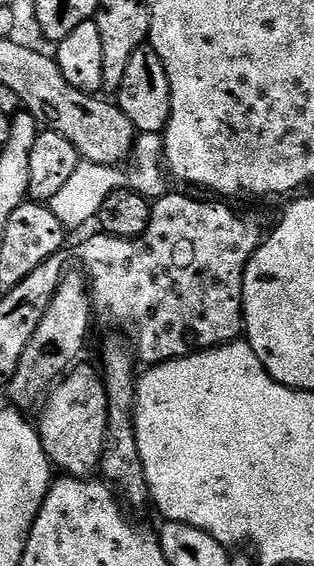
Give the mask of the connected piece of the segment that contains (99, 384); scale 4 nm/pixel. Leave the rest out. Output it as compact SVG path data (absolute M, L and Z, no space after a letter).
M82 366L65 374L52 387L39 411L38 433L42 448L53 467L69 478L95 475L104 457L104 441L108 439L108 397L103 377L90 367Z

